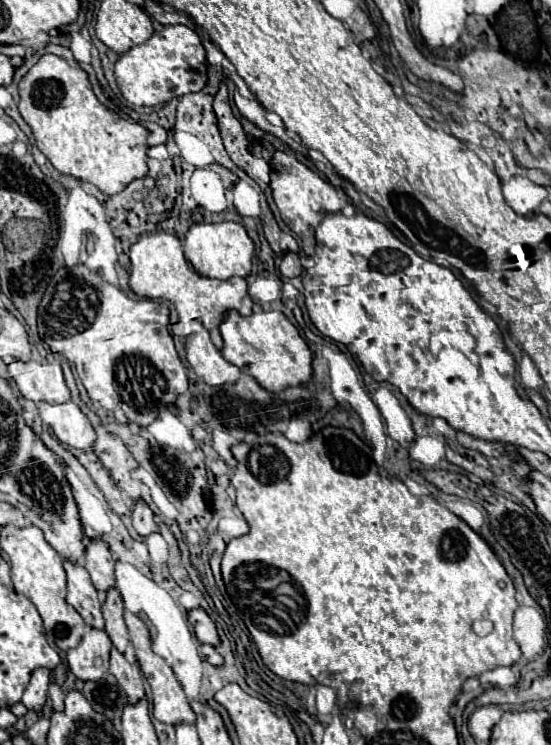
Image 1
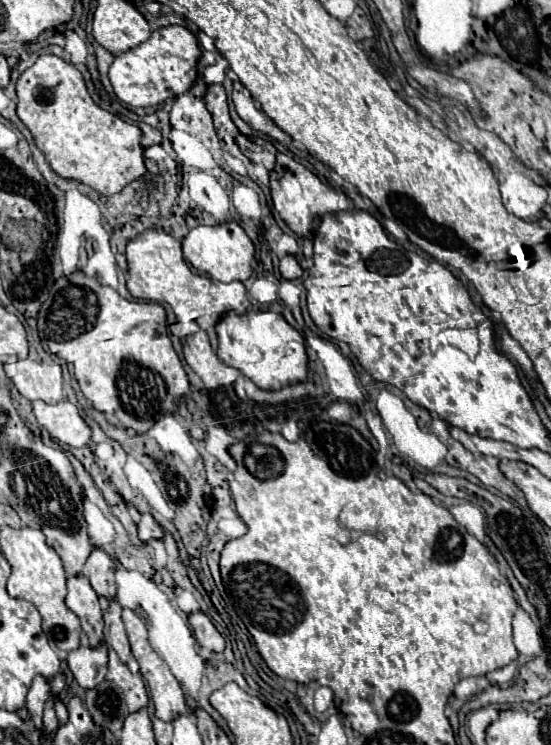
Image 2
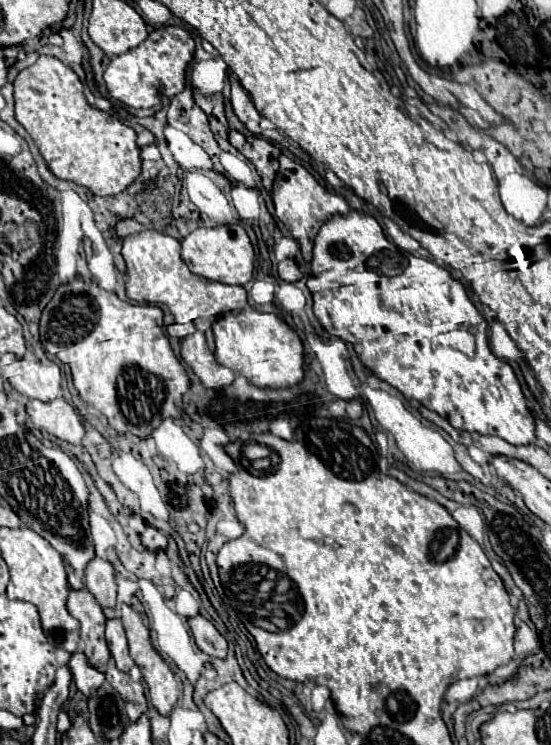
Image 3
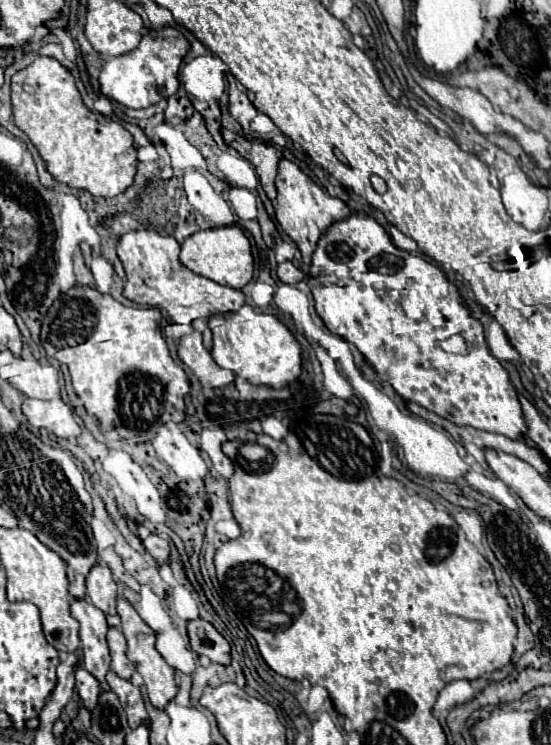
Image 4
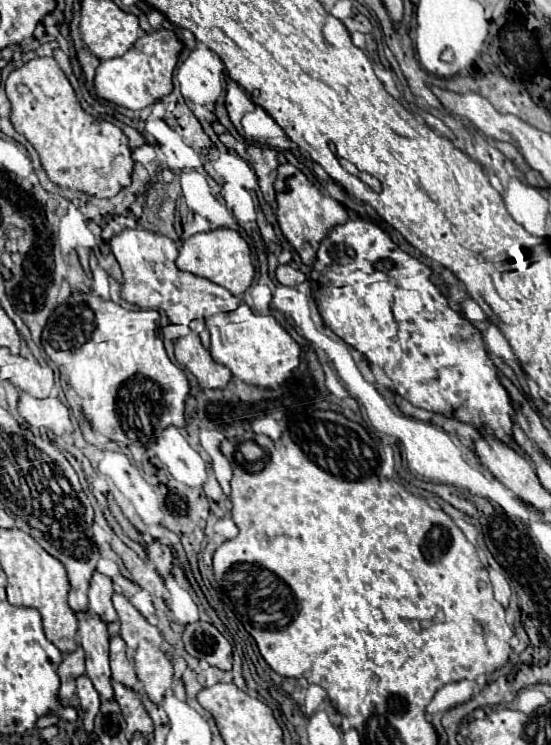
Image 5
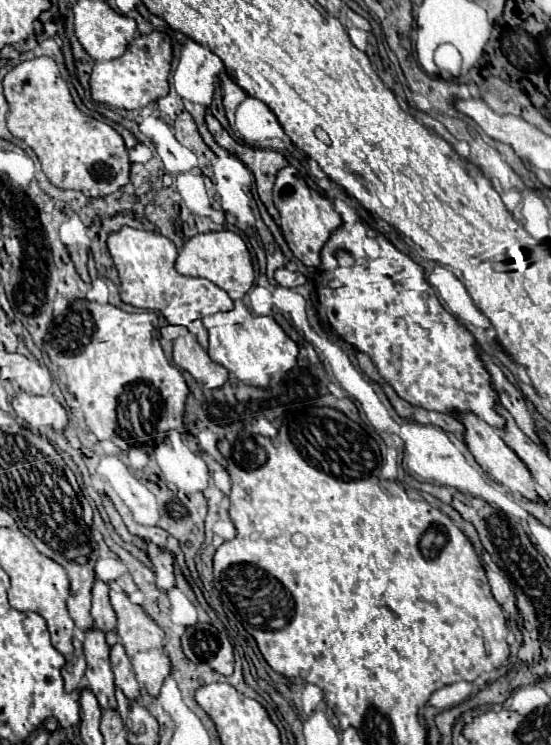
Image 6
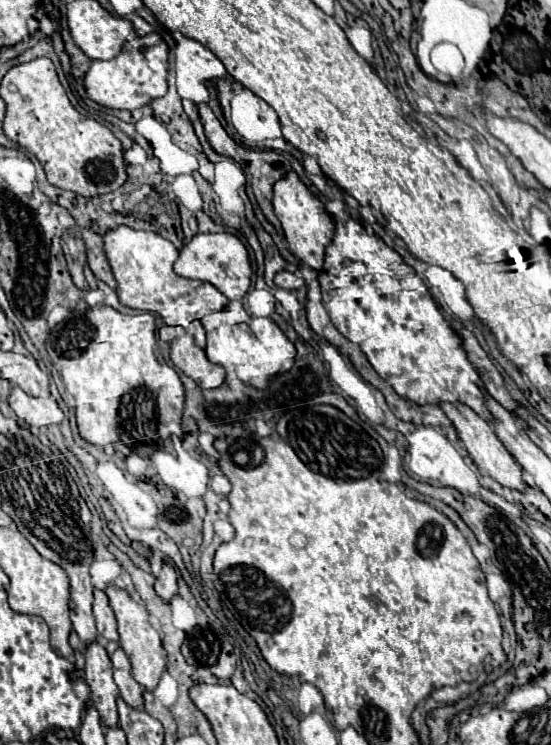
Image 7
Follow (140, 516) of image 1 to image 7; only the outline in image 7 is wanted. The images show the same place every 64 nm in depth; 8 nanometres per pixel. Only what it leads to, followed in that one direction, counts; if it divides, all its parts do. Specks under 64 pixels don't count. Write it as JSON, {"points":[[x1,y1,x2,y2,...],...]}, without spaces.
{"points":[[164,564,162,566,162,572,160,572,160,578,156,580,156,594,164,600,164,602,170,602,176,594,178,594,178,584,176,584,176,574,174,574,174,568,170,564]]}

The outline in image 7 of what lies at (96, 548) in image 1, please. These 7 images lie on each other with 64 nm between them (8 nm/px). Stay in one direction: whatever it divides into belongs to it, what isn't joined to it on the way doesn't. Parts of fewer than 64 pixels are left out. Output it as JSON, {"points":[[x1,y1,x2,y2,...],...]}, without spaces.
{"points":[[96,590,94,592,94,616,96,616,96,628,106,640,118,642,118,630,116,630,116,618,114,612,106,600,106,594]]}

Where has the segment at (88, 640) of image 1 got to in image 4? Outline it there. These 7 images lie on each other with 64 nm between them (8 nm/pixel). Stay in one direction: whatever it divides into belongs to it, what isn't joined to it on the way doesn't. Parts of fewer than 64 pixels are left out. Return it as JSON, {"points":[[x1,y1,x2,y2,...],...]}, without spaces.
{"points":[[78,666,78,672,76,672,76,690,86,710,92,712,98,704,100,688,98,688,98,680,94,680,94,676,90,676,90,672,86,672,82,666]]}

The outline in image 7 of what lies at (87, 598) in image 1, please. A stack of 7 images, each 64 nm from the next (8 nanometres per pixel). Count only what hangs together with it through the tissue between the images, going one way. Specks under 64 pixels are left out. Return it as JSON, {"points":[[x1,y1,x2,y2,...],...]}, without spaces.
{"points":[[90,644,86,648,86,666,84,666,84,680,90,686,90,700,100,714,100,722,104,728,118,728,118,712,116,712,116,698,118,686,110,676,110,658,100,644]]}

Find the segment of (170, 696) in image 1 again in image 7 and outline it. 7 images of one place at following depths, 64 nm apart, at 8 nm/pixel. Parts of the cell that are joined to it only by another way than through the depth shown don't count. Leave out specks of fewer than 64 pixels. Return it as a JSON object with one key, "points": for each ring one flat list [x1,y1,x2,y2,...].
{"points":[[108,586,106,590,106,596,110,600,110,606,116,614,116,620,118,620,118,632,120,632,120,648,126,652,126,656,130,658,132,662,132,674,134,674,134,680,138,684,142,684,148,692,152,692,162,676,162,672,166,670,166,656,164,656,164,650,162,650,162,640,160,640,160,634,150,626,150,620,148,620,148,612,142,604,134,602,124,590,120,588,112,588]]}

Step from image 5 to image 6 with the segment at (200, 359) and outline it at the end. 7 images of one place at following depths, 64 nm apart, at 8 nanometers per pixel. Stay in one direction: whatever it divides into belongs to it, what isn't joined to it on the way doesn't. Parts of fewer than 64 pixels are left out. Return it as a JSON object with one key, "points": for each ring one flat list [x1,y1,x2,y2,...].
{"points":[[198,316,196,320,192,320,188,326,185,326,192,334,186,334,174,340,172,358,174,358,174,364,186,370,198,382,200,388,220,388,228,380,228,370,210,360,208,352,198,344,194,334,196,328,206,330,202,322,203,318,204,316]]}

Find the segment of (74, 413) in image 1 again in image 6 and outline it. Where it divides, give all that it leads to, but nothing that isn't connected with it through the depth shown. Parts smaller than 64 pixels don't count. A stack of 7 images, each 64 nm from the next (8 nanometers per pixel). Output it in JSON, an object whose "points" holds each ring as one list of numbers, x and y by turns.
{"points":[[20,390,12,398,12,406,16,414,34,428,52,426,56,432,62,432,68,426,66,410,60,406,60,402,52,394,30,396]]}

